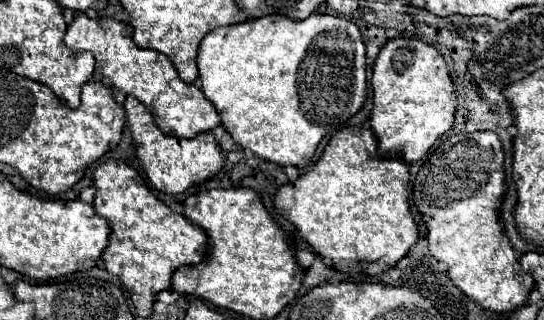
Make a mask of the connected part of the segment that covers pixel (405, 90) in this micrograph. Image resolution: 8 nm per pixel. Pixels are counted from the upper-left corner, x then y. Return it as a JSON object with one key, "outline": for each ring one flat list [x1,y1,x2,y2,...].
{"outline":[[397,36,379,52,373,66,371,126,383,154,401,154,407,164,417,162,435,140,451,130,457,112,457,94,439,50,421,40]]}

